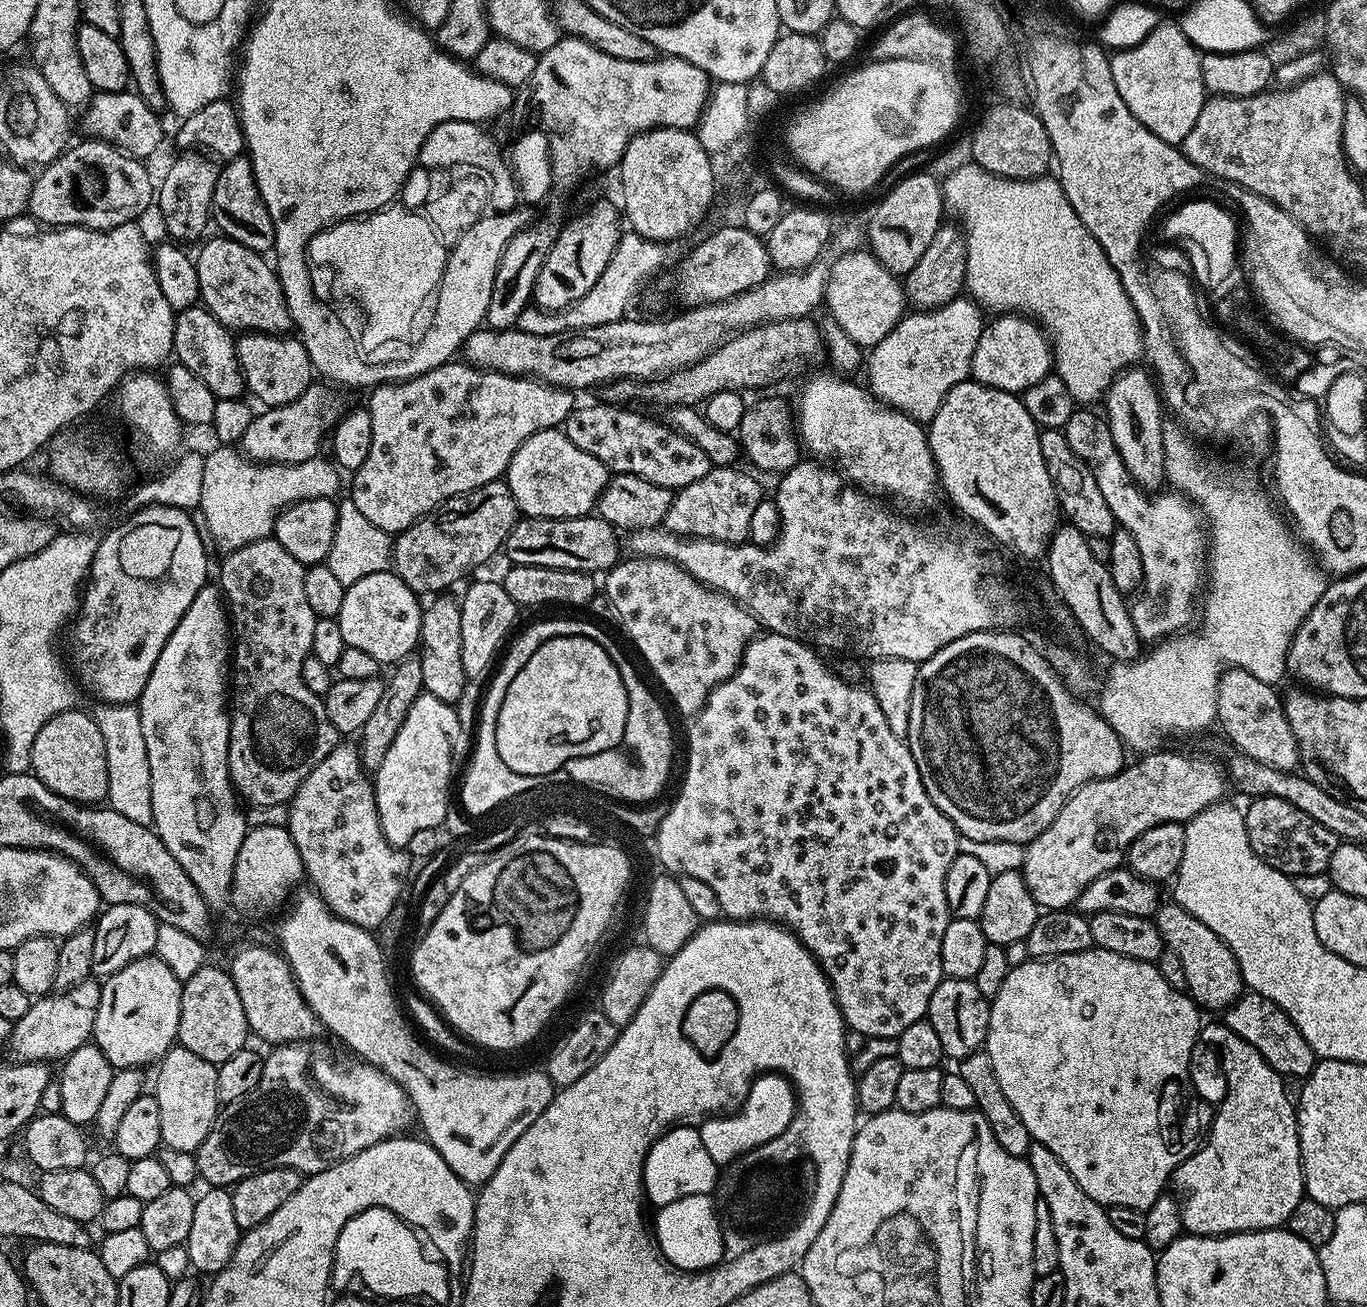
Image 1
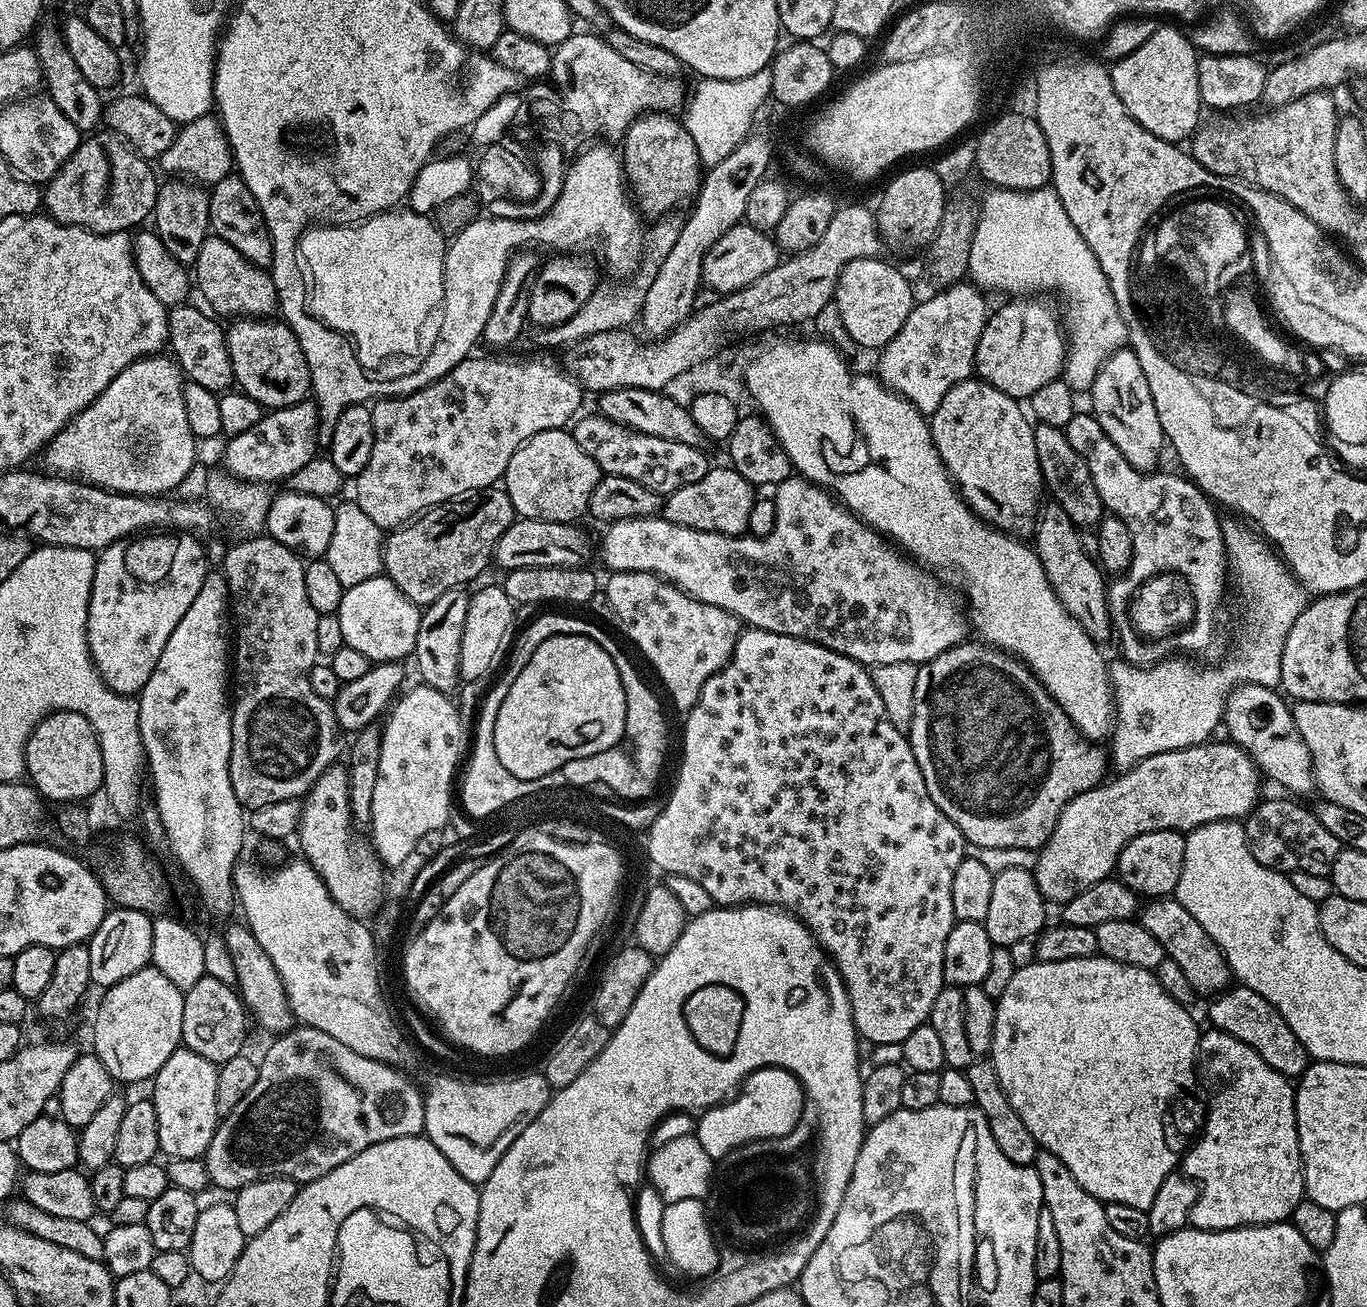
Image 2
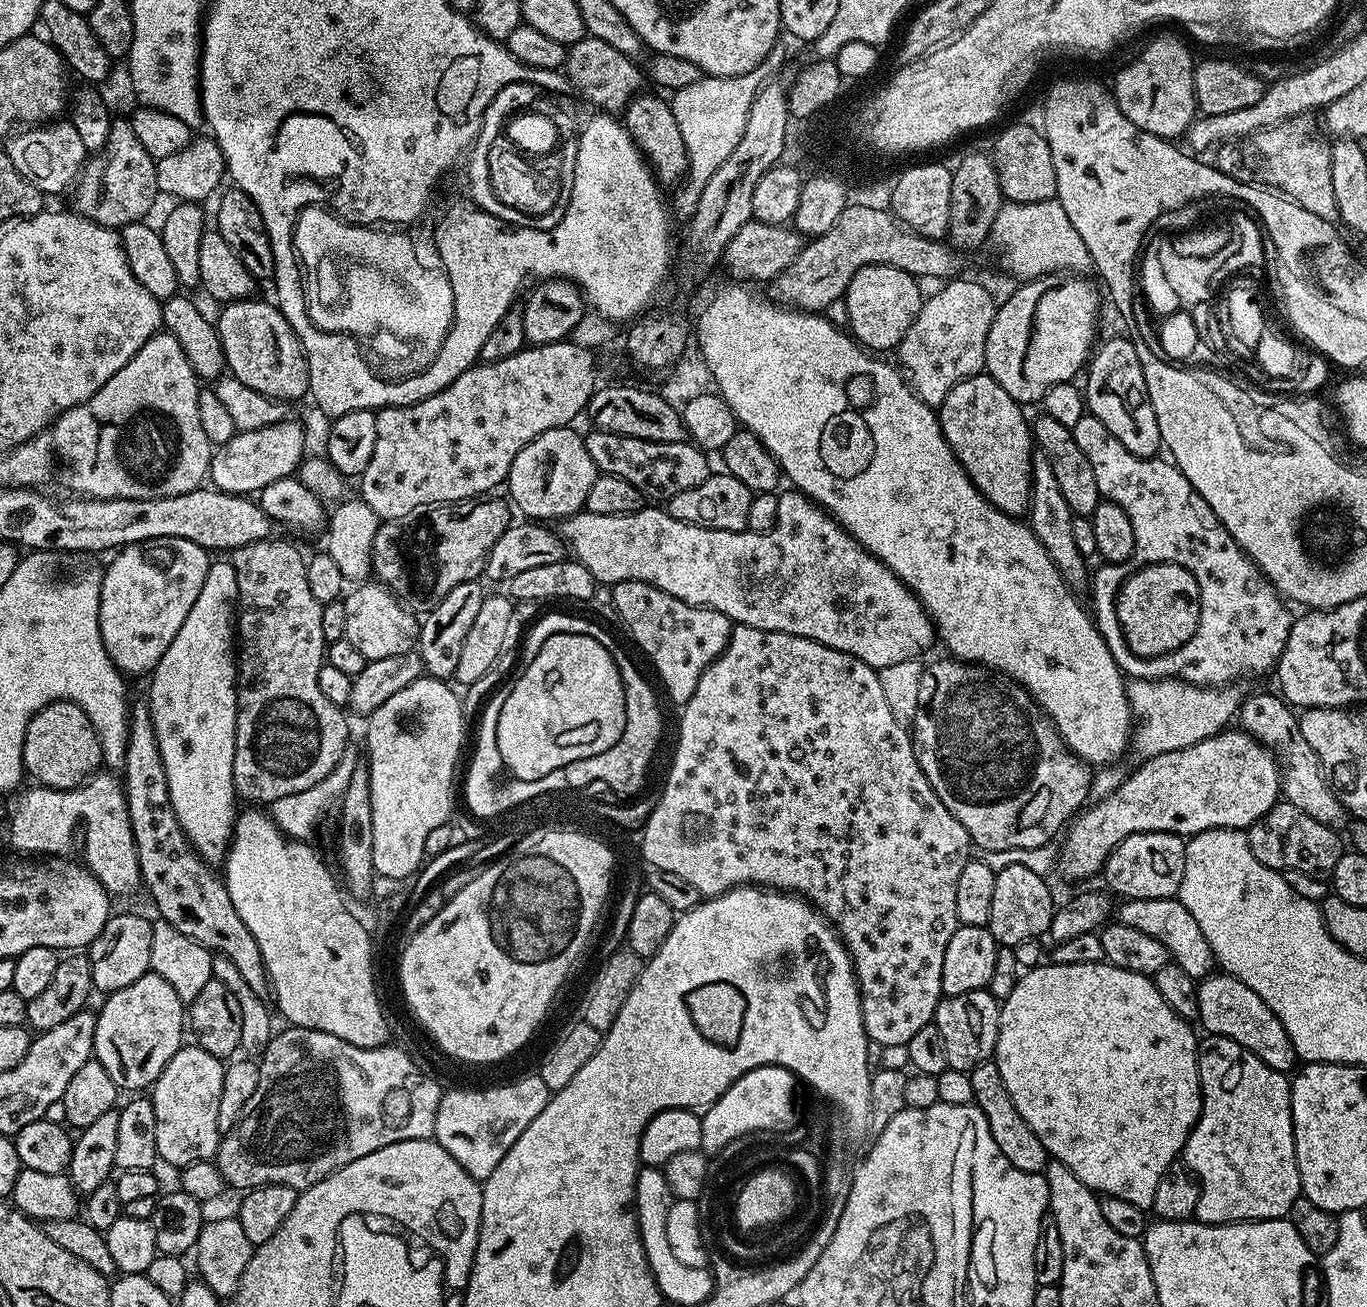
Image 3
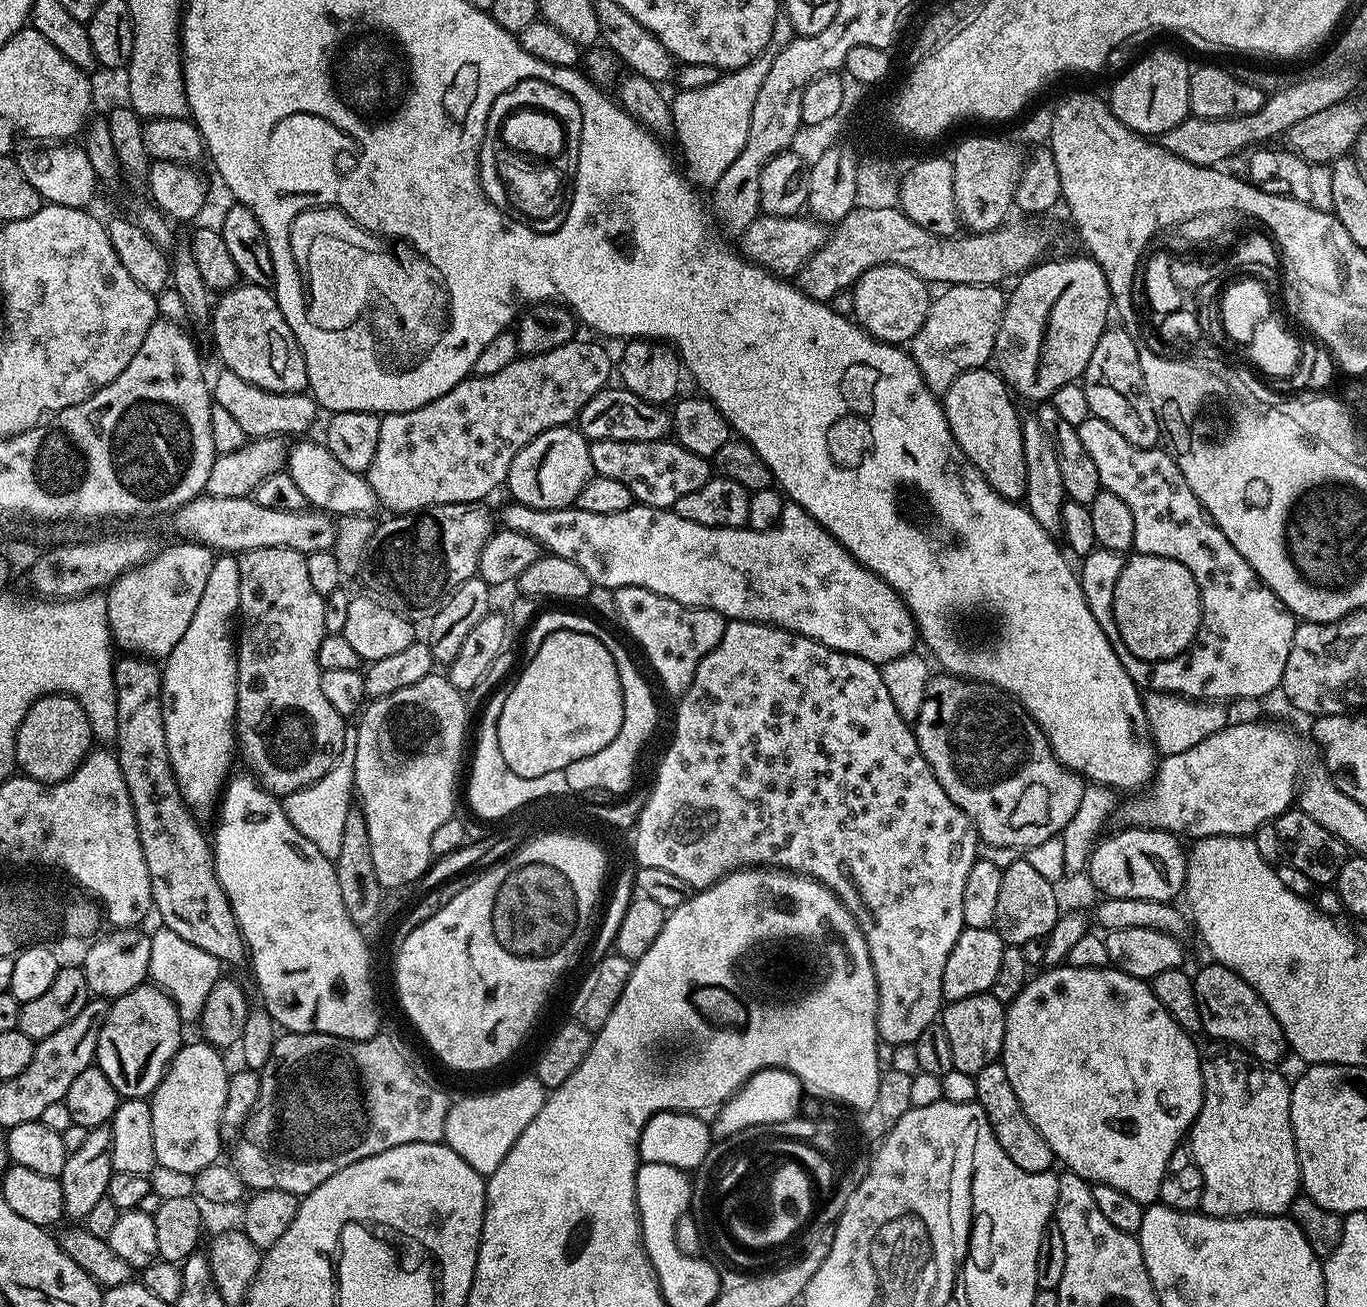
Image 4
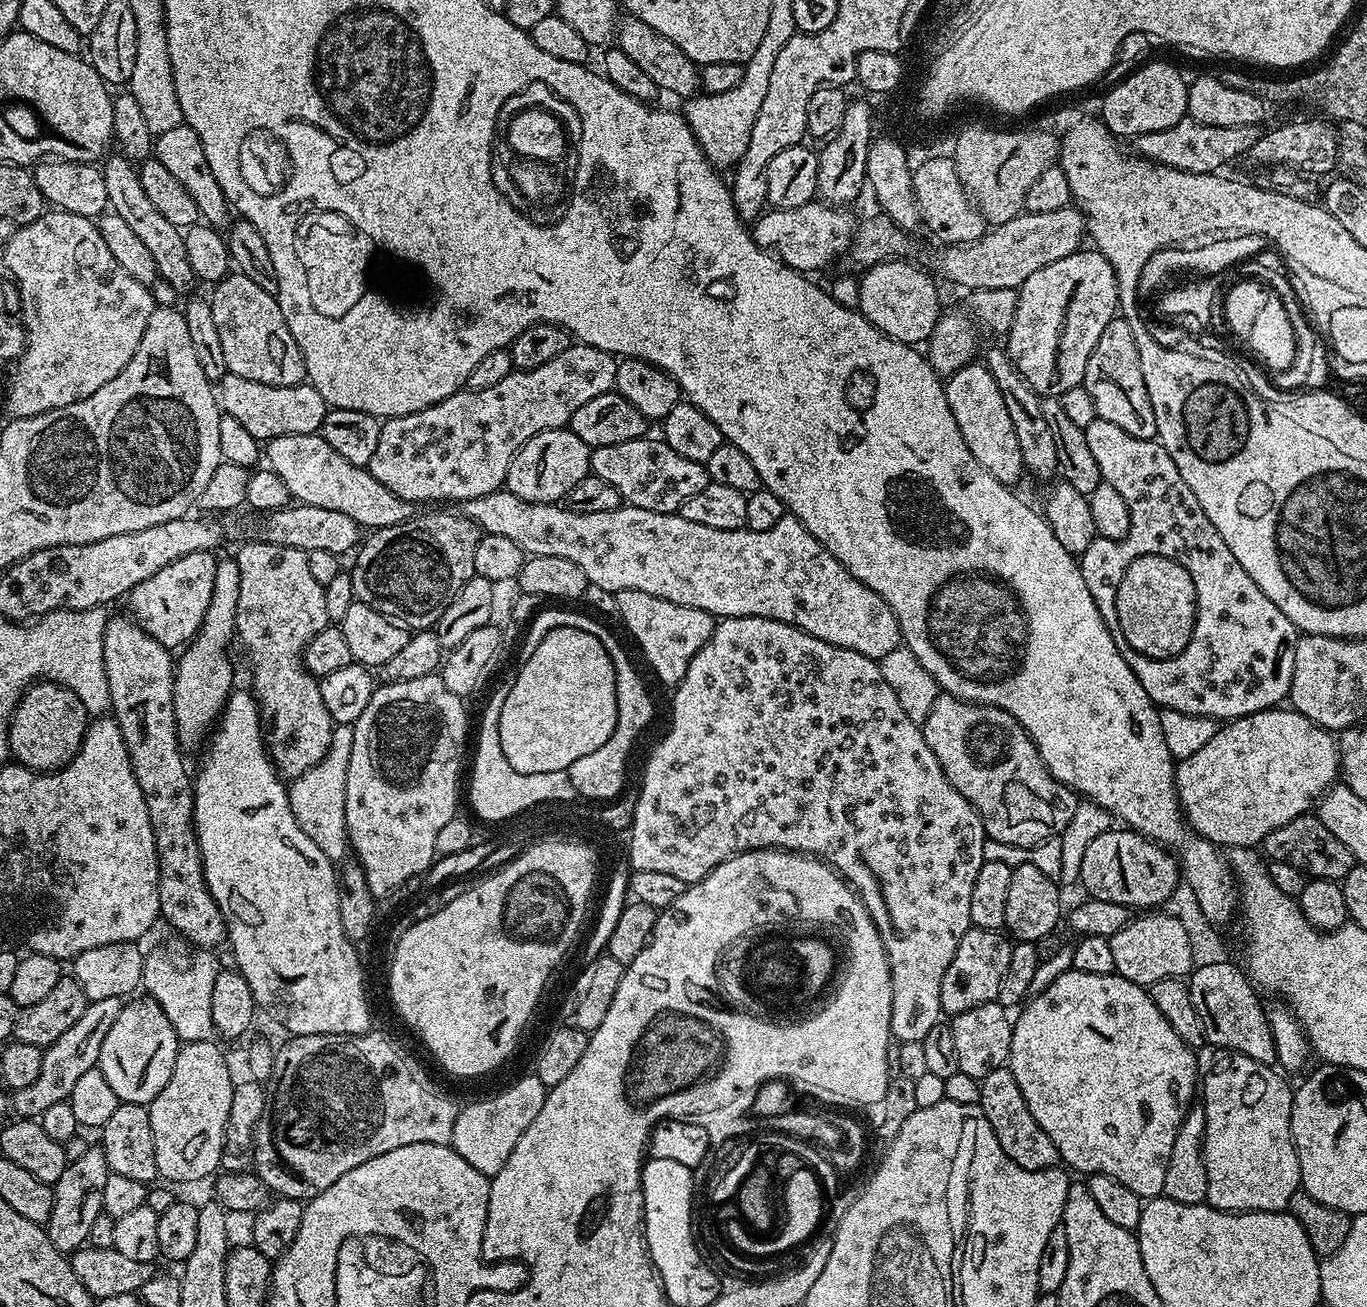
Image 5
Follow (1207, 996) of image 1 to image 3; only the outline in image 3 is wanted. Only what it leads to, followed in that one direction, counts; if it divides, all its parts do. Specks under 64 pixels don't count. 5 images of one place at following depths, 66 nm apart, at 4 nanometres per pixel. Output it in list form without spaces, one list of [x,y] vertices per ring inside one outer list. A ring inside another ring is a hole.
[[[1142,898],[1141,900],[1125,899],[1124,904],[1118,908],[1118,922],[1122,926],[1134,926],[1134,930],[1142,930],[1142,934],[1150,934],[1150,938],[1158,938],[1168,947],[1168,955],[1171,963],[1182,966],[1190,978],[1197,982],[1205,976],[1213,975],[1217,967],[1216,956],[1210,950],[1210,942],[1206,942],[1206,934],[1194,922],[1190,910],[1182,906],[1178,898]],[[1120,912],[1120,916],[1119,916]]]

